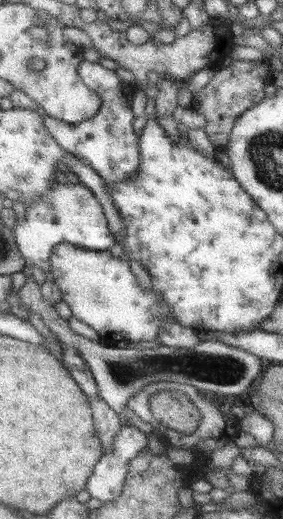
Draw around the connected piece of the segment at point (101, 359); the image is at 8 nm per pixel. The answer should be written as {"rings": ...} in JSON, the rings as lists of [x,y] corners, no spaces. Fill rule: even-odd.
{"rings":[[[28,273],[26,284],[18,290],[19,298],[36,314],[44,318],[46,326],[53,331],[65,348],[72,347],[81,353],[82,358],[90,365],[94,378],[100,388],[102,397],[114,410],[118,411],[122,426],[128,425],[128,420],[122,412],[130,399],[138,392],[147,390],[154,382],[165,386],[179,384],[196,386],[198,390],[210,393],[219,393],[224,396],[240,396],[254,384],[254,380],[262,372],[262,358],[251,354],[242,348],[225,344],[220,340],[201,340],[194,348],[172,348],[160,345],[156,349],[138,350],[138,348],[117,348],[104,346],[99,342],[92,342],[70,328],[70,322],[60,318],[58,309],[46,300],[40,292],[40,284]]]}

